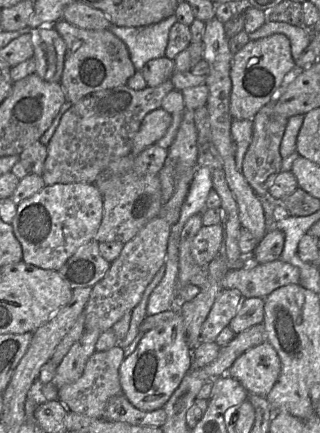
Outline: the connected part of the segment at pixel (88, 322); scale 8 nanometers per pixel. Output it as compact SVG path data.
M157 216L123 245L120 255L110 263L106 275L91 289L83 311L85 330L109 330L126 312L132 311L138 305L147 285L165 264L170 234L170 224Z

